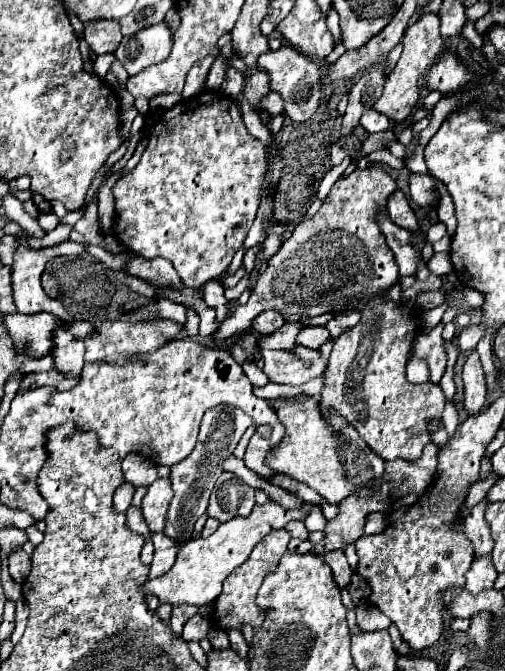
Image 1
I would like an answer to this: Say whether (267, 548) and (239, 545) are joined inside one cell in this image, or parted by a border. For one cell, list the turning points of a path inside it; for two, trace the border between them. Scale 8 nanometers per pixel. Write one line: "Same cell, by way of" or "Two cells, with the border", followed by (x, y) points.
Two cells, with the border (213, 604), (222, 592), (226, 577), (236, 567), (245, 563), (246, 559), (249, 559), (254, 547), (268, 533), (278, 529), (285, 529)

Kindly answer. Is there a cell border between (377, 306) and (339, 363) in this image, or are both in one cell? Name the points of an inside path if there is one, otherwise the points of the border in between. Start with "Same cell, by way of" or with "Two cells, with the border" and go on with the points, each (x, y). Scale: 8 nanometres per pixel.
Same cell, by way of (354, 342)

